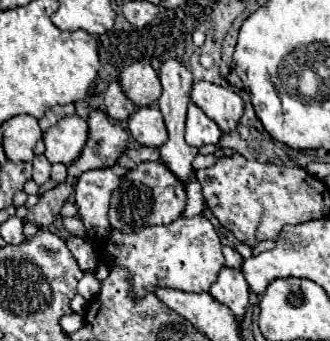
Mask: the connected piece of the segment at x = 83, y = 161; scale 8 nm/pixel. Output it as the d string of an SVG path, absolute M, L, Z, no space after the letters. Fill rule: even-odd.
M92 109L88 115L88 141L80 157L68 165L68 175L80 177L84 171L102 169L114 165L116 159L124 153L128 133L114 123L104 111Z

